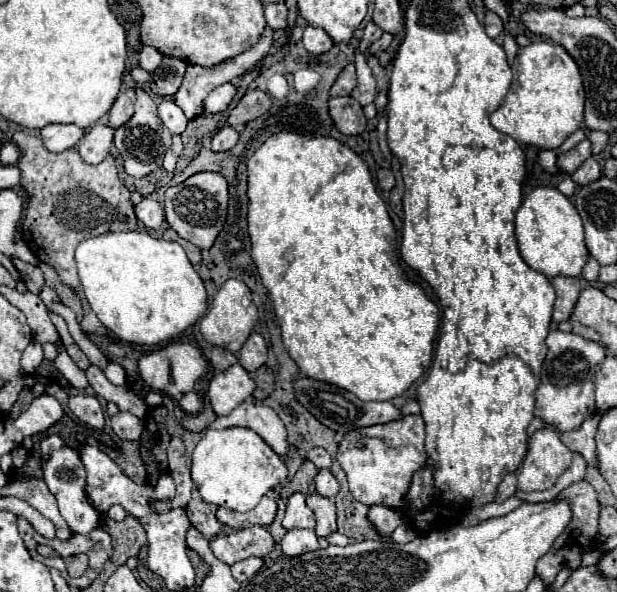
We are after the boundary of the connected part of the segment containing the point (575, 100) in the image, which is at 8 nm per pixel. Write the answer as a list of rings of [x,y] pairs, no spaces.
[[[542,41],[518,49],[516,59],[512,63],[512,73],[516,81],[512,81],[510,93],[506,95],[504,103],[490,115],[492,127],[510,135],[518,143],[536,145],[540,149],[558,149],[566,141],[566,137],[572,135],[584,121],[584,87],[582,87],[582,77],[576,61],[562,45]]]

